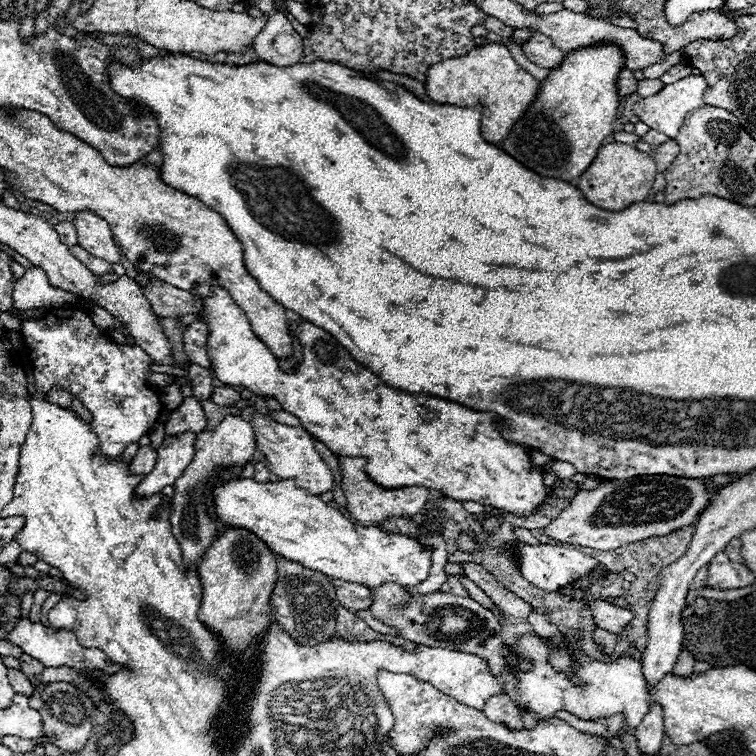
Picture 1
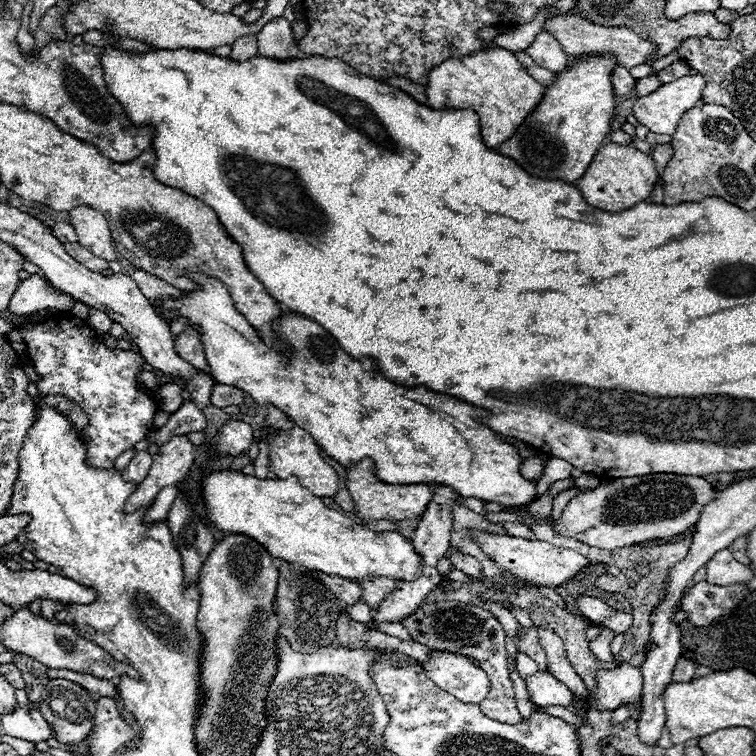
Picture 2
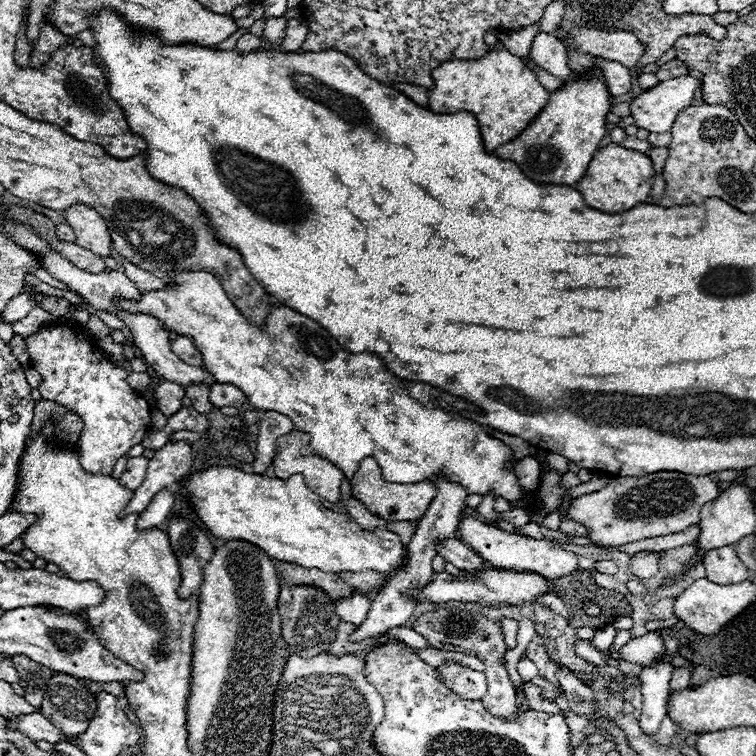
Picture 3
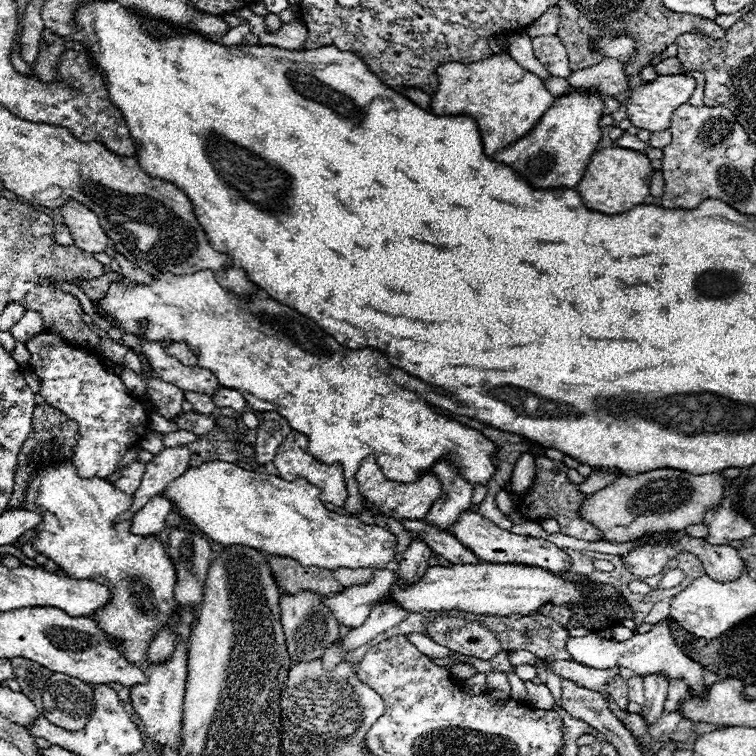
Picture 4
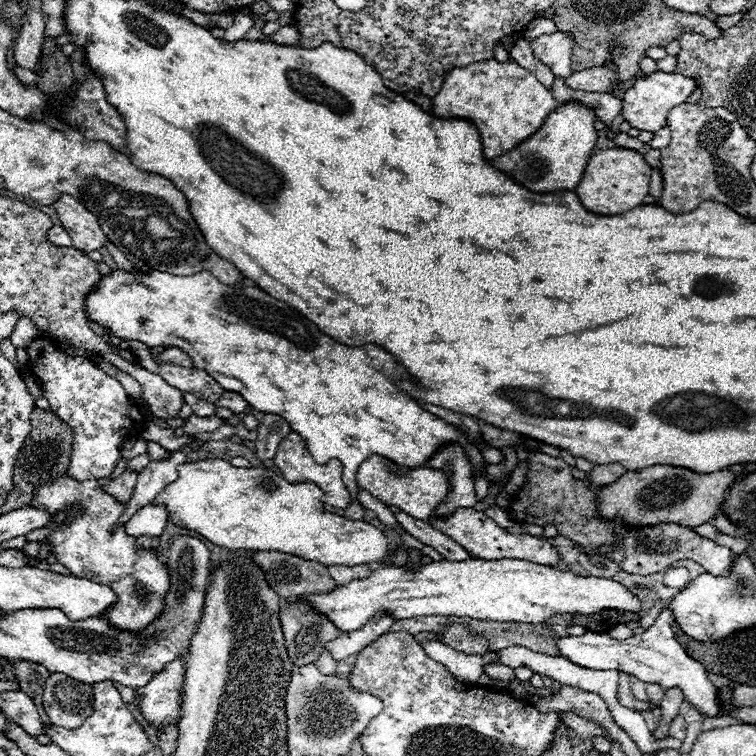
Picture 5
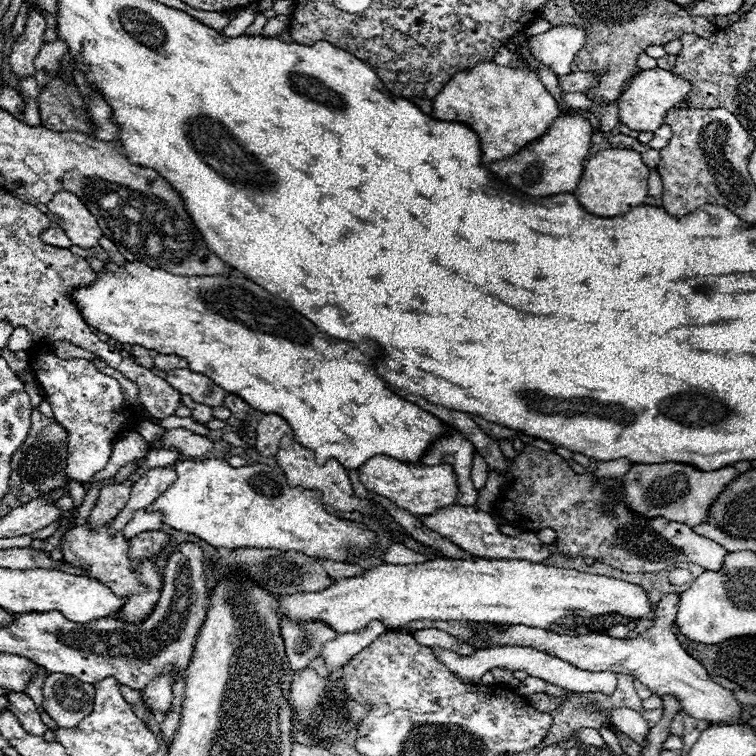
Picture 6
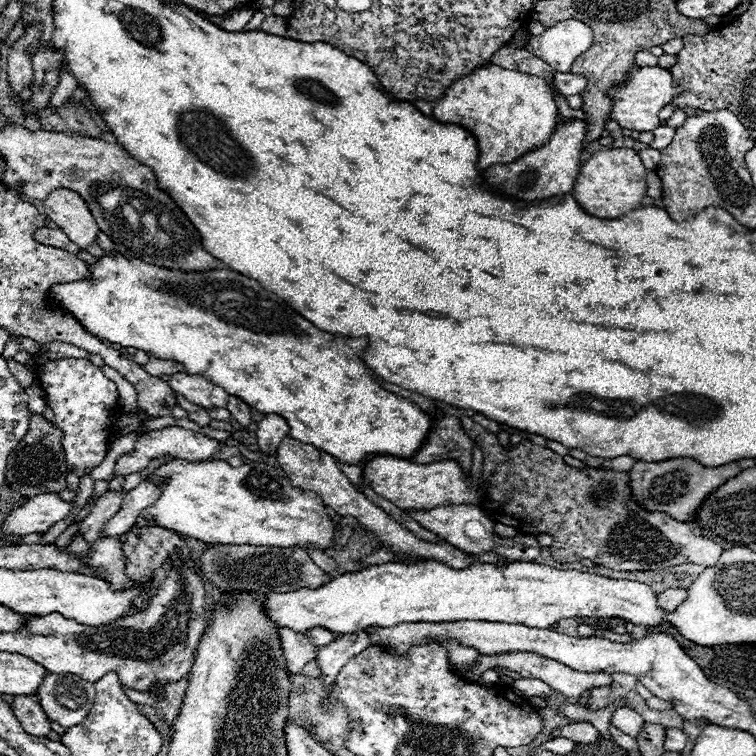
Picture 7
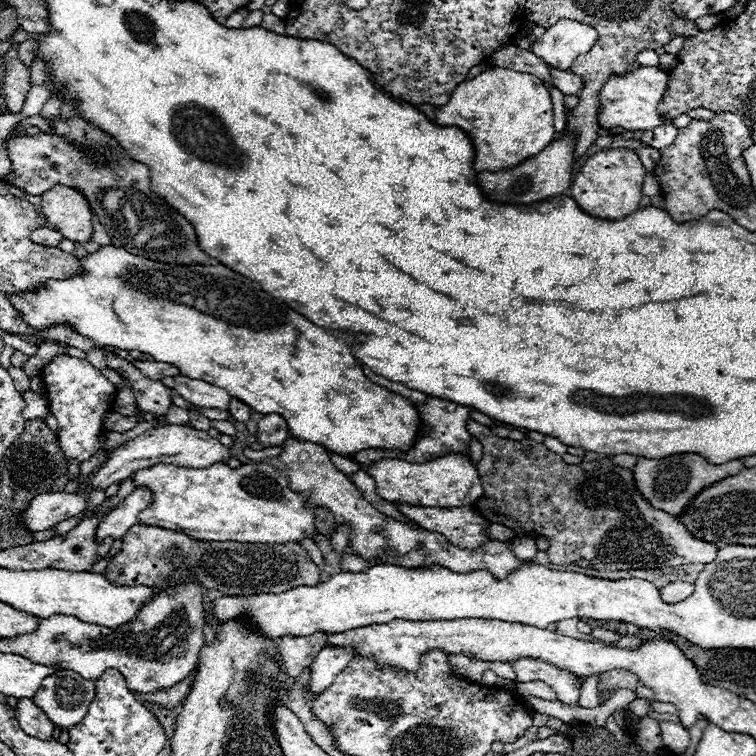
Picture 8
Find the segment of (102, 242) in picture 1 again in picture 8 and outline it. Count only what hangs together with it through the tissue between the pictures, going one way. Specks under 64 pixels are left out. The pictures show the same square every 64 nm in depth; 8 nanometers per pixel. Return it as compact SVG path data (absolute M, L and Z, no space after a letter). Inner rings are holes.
M58 184L42 196L42 214L72 242L86 244L92 238L90 206L80 192L68 186Z

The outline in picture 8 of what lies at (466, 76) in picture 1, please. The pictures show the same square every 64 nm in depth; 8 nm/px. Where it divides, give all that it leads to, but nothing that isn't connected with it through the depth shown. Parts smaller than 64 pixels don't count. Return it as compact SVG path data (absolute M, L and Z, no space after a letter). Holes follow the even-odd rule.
M498 66L484 70L472 80L464 80L464 84L458 84L456 90L452 92L452 100L448 100L444 108L436 108L434 122L440 126L458 126L472 138L476 150L476 158L474 158L476 172L484 172L484 170L496 172L500 168L512 168L524 162L528 156L542 152L556 136L552 100L544 82L534 74L524 74L524 72L506 70Z

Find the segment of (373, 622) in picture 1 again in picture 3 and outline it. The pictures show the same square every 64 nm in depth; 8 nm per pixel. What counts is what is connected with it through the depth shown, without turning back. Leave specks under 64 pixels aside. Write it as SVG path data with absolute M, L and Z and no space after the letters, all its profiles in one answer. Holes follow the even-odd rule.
M356 592L352 598L336 602L336 614L344 622L362 624L368 616L368 610L370 610L370 600L360 592ZM400 626L400 628L394 628L392 632L394 632L394 636L396 636L398 640L406 642L406 644L408 644L408 646L412 646L412 648L428 648L426 640L424 640L422 636L418 636L418 634L414 632L414 630L406 628L406 626Z

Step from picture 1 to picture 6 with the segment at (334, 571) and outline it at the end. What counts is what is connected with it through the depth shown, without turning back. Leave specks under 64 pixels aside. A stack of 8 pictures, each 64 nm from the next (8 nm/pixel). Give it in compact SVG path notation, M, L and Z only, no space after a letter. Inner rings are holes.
M186 460L176 464L176 484L172 484L160 498L156 498L148 510L158 510L164 514L162 522L188 534L196 534L204 542L220 548L278 548L304 552L310 558L324 558L346 562L346 558L356 556L372 548L376 534L368 530L362 522L342 520L324 510L322 492L308 490L302 486L288 486L282 470L270 468L266 464L252 464L242 468L232 468L226 460Z

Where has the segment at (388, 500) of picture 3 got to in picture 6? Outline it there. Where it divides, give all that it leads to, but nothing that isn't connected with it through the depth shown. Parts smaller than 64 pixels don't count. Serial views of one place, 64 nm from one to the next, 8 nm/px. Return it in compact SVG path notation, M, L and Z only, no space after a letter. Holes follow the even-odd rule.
M372 456L358 468L360 482L374 494L384 496L404 508L414 516L428 516L444 506L456 502L456 476L454 470L446 464L442 466L420 466L420 464L404 464L390 456Z

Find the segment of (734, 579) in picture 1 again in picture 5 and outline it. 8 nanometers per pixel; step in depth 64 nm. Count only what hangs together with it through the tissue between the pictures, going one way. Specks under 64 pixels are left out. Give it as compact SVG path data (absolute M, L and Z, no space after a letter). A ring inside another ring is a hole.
M530 452L530 472L528 482L520 488L518 494L512 496L508 514L516 524L554 524L560 536L566 536L582 546L582 552L590 554L592 548L600 544L616 546L614 552L604 554L612 562L616 562L622 570L630 574L656 574L668 570L668 566L676 560L692 558L700 566L706 568L712 576L726 576L738 556L726 546L720 546L708 538L698 536L688 526L676 524L658 524L656 528L622 528L620 524L608 524L596 516L596 492L588 488L588 480L574 480L570 474L570 466L562 458L552 458L542 452Z

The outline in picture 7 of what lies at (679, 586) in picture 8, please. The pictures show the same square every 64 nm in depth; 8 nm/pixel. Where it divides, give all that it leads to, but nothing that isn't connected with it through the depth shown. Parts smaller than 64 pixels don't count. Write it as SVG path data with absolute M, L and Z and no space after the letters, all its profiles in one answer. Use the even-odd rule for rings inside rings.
M668 588L658 596L658 604L660 608L664 608L666 612L674 612L674 608L678 604L682 604L682 600L686 598L686 588Z

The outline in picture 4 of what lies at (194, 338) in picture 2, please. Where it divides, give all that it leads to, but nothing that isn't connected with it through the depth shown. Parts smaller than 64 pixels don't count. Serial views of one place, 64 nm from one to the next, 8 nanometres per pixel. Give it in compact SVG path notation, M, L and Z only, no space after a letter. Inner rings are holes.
M170 342L170 344L166 346L166 352L168 352L170 356L174 356L176 360L182 360L182 364L198 364L196 354L188 348L186 342Z

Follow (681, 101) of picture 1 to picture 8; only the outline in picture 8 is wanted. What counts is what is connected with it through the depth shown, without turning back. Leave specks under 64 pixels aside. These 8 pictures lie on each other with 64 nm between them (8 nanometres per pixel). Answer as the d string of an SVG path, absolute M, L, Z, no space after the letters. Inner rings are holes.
M644 66L634 72L622 76L610 76L600 92L602 110L600 110L600 124L602 128L620 126L624 130L652 130L660 124L656 116L656 108L662 96L668 90L668 74L656 66Z

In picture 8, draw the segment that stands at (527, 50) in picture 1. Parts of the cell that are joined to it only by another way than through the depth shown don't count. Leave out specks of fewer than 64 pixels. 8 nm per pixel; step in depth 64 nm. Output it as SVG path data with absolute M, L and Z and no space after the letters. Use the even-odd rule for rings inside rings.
M562 18L532 42L530 52L556 70L570 70L574 58L586 54L596 38L592 26Z

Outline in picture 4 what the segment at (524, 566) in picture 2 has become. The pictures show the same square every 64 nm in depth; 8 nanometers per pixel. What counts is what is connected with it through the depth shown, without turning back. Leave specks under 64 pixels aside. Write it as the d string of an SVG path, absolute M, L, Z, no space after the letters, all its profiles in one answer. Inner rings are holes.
M462 512L456 524L452 526L450 534L456 536L462 544L466 544L466 548L472 550L476 556L480 556L480 560L484 562L494 562L494 564L510 562L510 564L520 564L520 566L538 566L556 574L564 574L572 566L570 556L562 548L554 546L552 542L542 540L542 538L518 536L508 530L502 530L490 520L486 520L484 516L480 516L478 512Z

